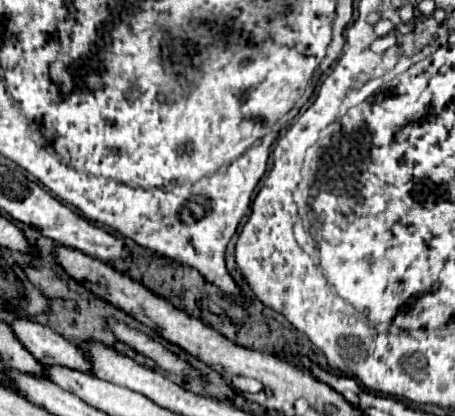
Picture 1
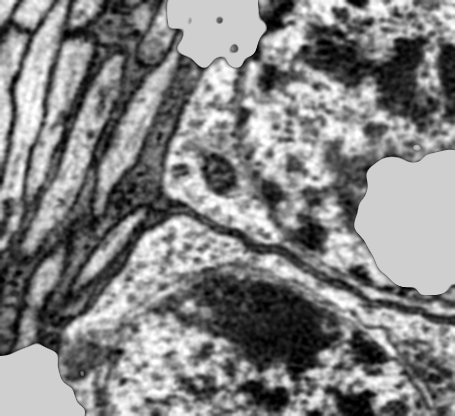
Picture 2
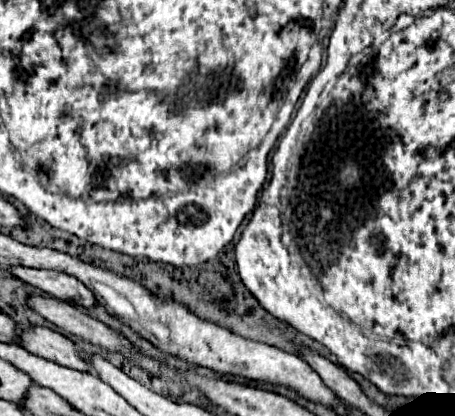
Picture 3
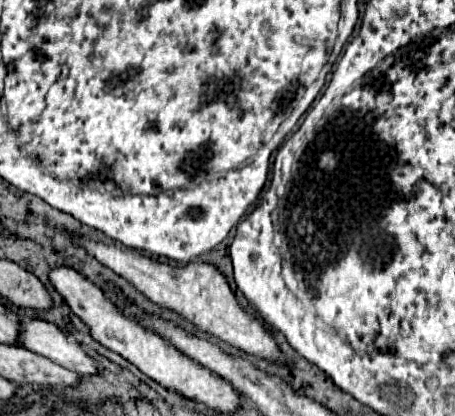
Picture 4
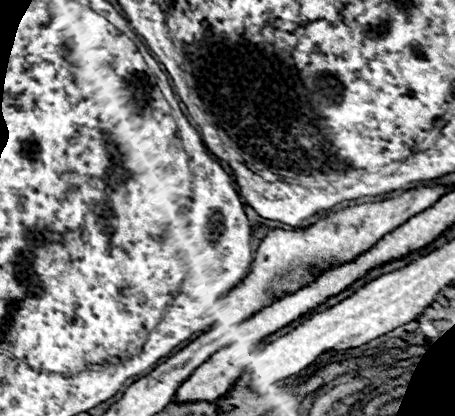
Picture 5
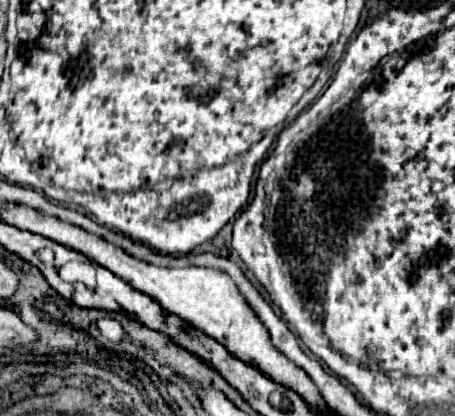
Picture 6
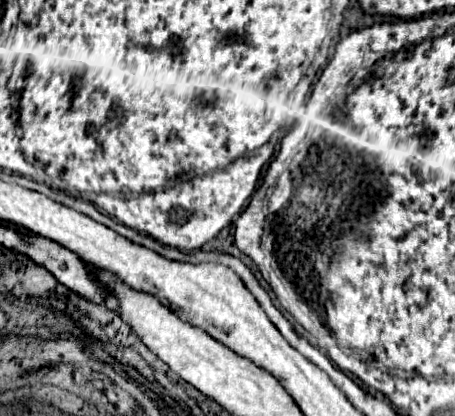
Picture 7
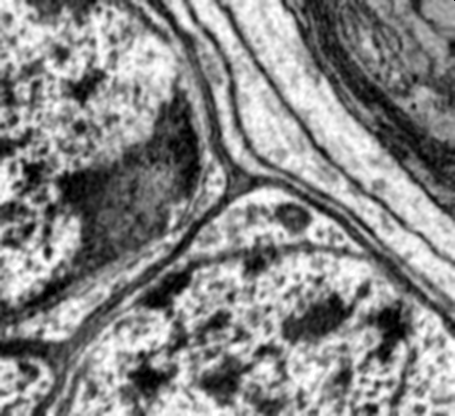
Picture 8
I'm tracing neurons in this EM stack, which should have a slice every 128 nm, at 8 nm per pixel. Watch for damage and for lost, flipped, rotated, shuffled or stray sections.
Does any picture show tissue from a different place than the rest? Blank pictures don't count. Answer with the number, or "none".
none

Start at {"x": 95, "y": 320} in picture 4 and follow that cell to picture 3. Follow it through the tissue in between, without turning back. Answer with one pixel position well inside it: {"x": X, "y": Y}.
{"x": 64, "y": 287}

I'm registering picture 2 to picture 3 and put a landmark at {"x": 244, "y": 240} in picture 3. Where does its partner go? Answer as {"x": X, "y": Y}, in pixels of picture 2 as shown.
{"x": 195, "y": 223}

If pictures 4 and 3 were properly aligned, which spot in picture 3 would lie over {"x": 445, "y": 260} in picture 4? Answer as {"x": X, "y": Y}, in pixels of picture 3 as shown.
{"x": 443, "y": 249}

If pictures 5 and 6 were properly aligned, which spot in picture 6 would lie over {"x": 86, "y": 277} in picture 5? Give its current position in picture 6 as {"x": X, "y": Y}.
{"x": 107, "y": 101}

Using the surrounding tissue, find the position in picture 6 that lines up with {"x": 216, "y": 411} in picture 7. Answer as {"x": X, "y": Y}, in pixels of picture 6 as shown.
{"x": 210, "y": 402}

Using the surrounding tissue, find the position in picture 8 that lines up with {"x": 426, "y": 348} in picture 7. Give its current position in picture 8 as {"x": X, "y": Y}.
{"x": 84, "y": 24}

